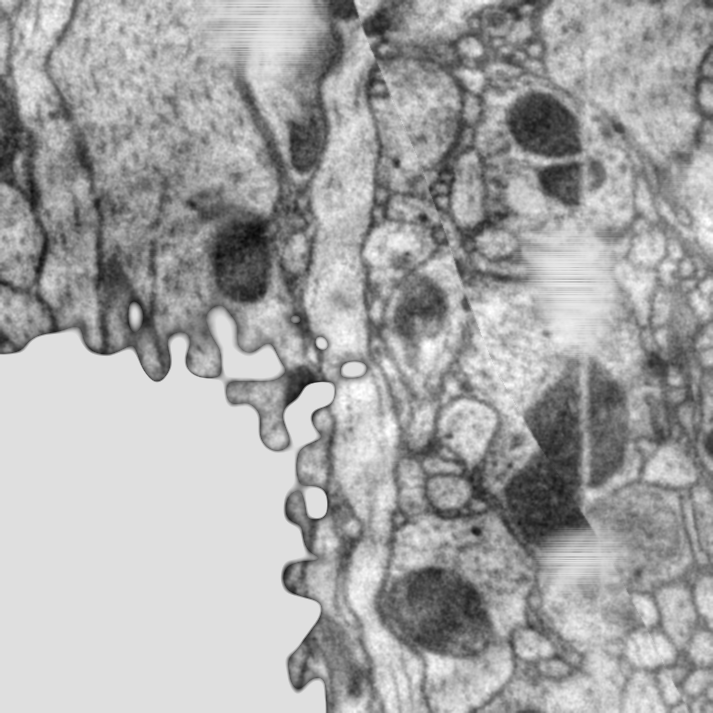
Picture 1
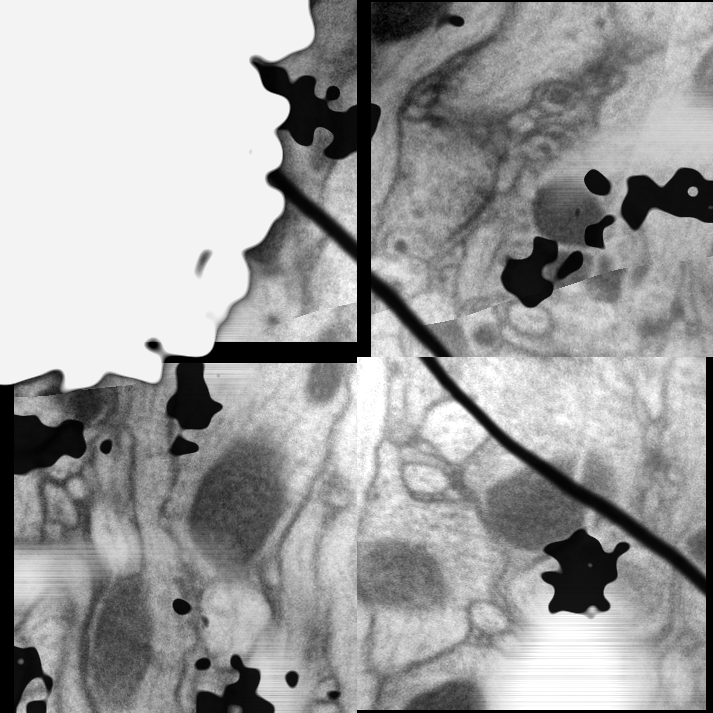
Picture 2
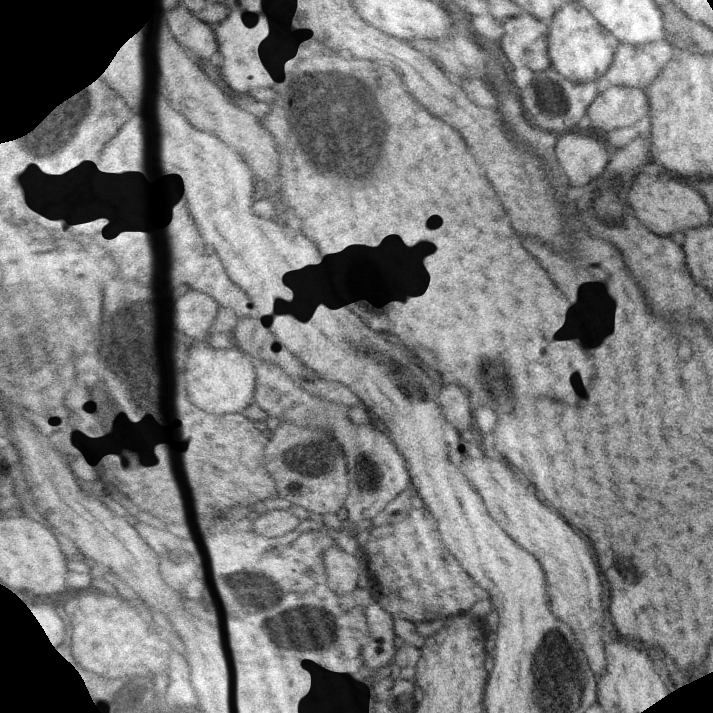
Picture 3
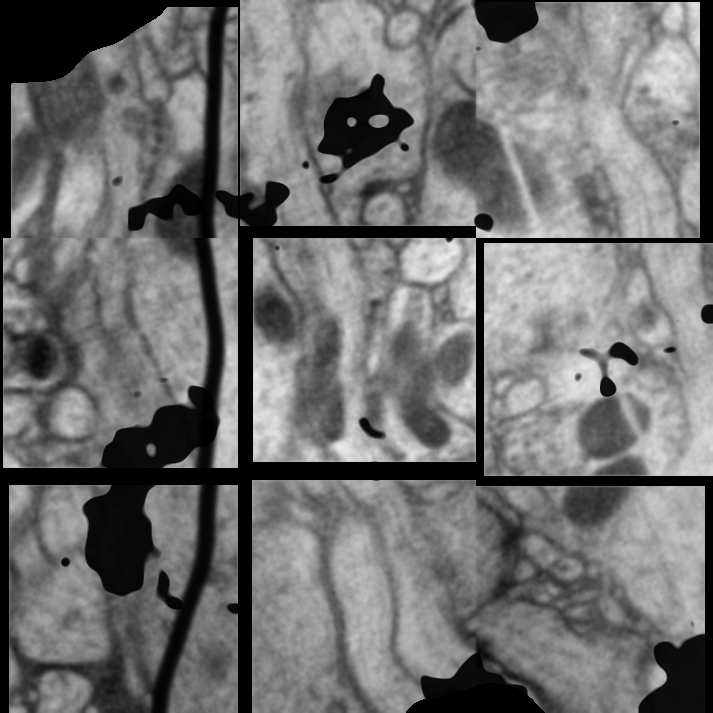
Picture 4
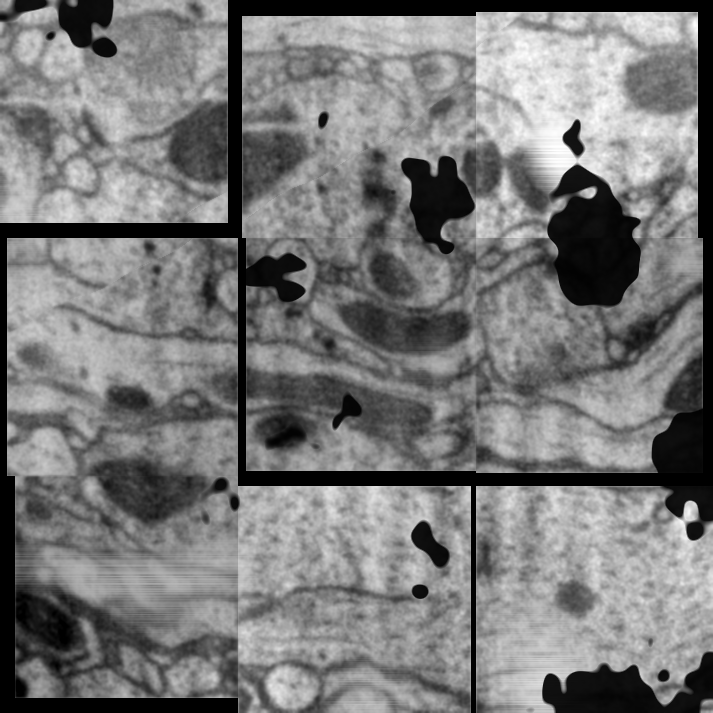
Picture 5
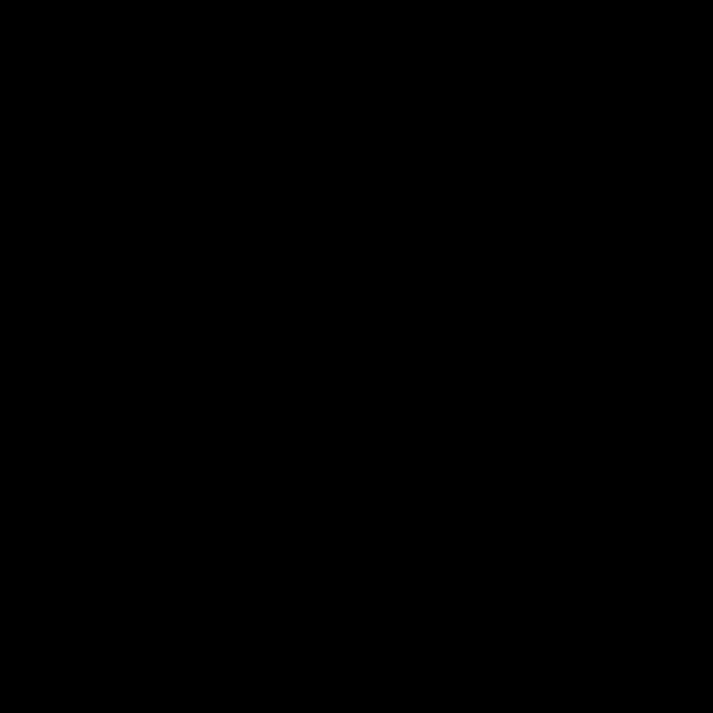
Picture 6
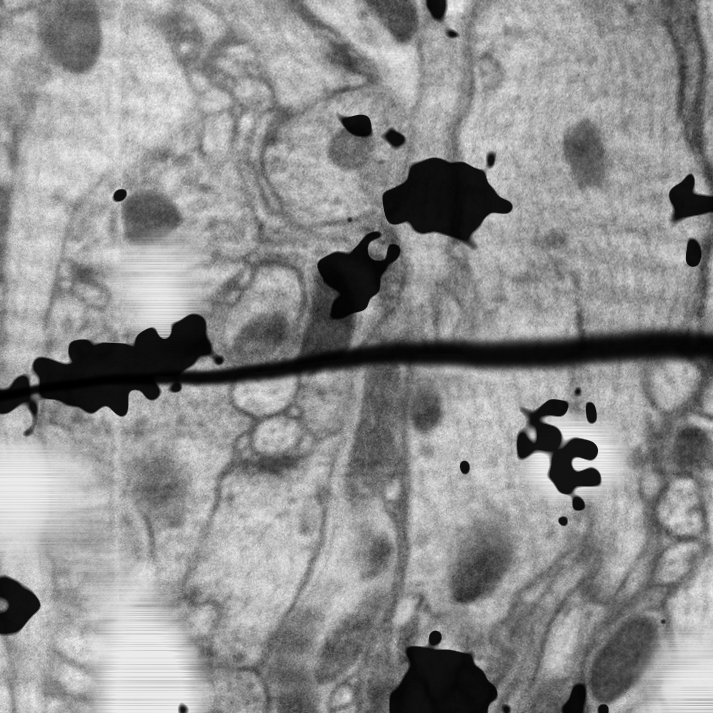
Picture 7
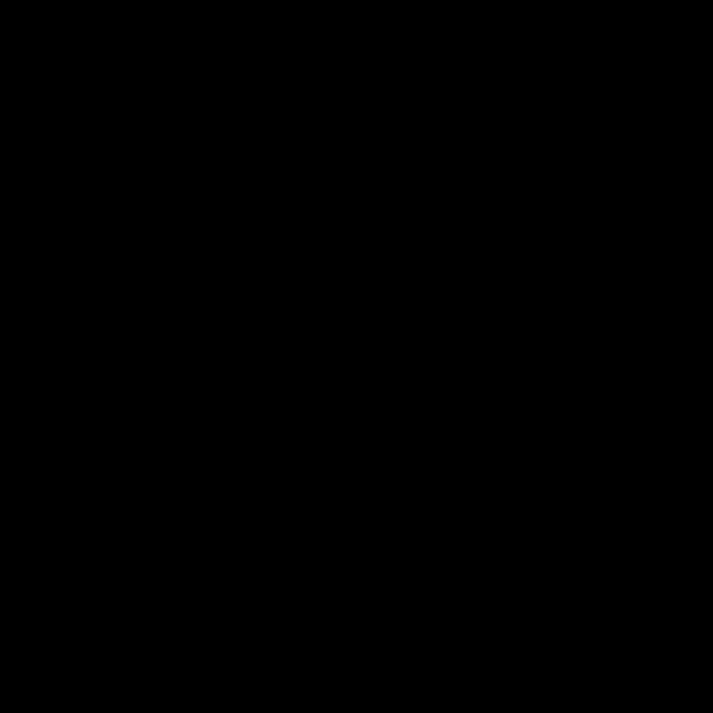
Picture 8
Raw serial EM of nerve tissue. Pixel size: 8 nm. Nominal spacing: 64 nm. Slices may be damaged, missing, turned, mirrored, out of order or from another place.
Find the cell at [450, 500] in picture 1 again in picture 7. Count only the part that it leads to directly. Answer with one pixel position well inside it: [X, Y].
[275, 436]

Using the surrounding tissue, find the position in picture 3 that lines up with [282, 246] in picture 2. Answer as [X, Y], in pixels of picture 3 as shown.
[468, 381]

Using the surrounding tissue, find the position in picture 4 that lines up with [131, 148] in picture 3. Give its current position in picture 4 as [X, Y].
[332, 16]

